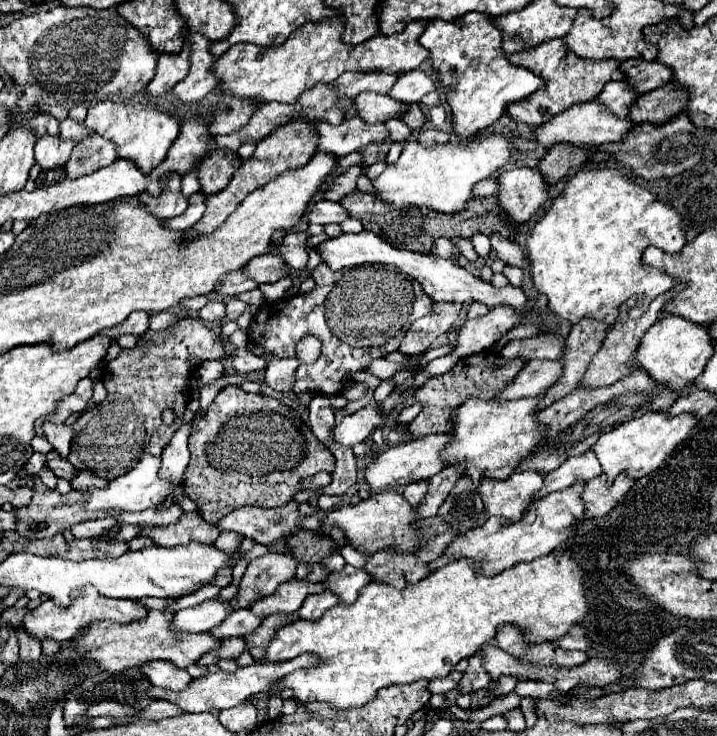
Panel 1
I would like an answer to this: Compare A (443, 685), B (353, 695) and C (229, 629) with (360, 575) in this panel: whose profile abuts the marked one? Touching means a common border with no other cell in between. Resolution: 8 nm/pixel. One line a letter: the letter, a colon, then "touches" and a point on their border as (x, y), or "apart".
A: apart
B: touches (358, 596)
C: apart

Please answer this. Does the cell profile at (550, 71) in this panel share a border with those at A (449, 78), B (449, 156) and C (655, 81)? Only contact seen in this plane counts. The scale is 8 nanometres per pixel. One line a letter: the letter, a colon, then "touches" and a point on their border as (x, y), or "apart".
A: touches (534, 73)
B: apart
C: touches (622, 70)

